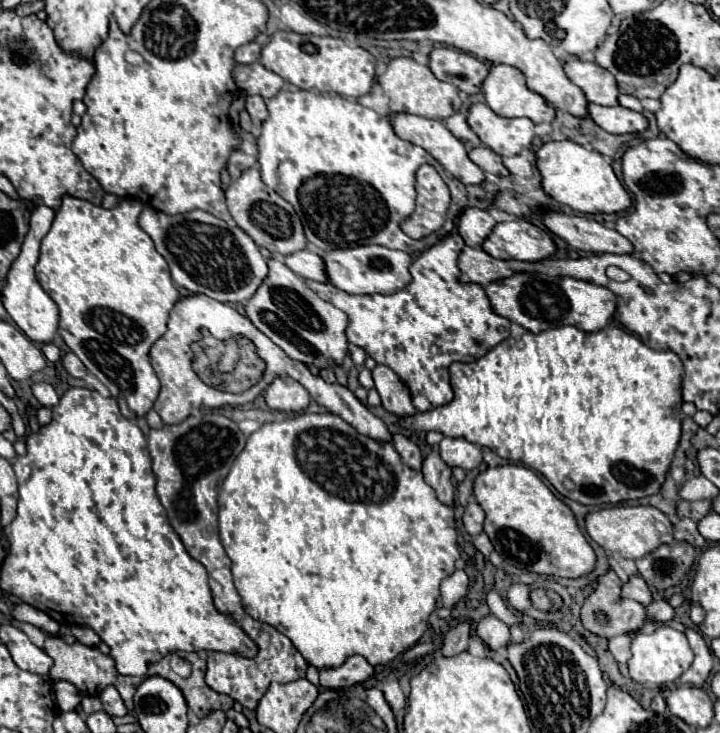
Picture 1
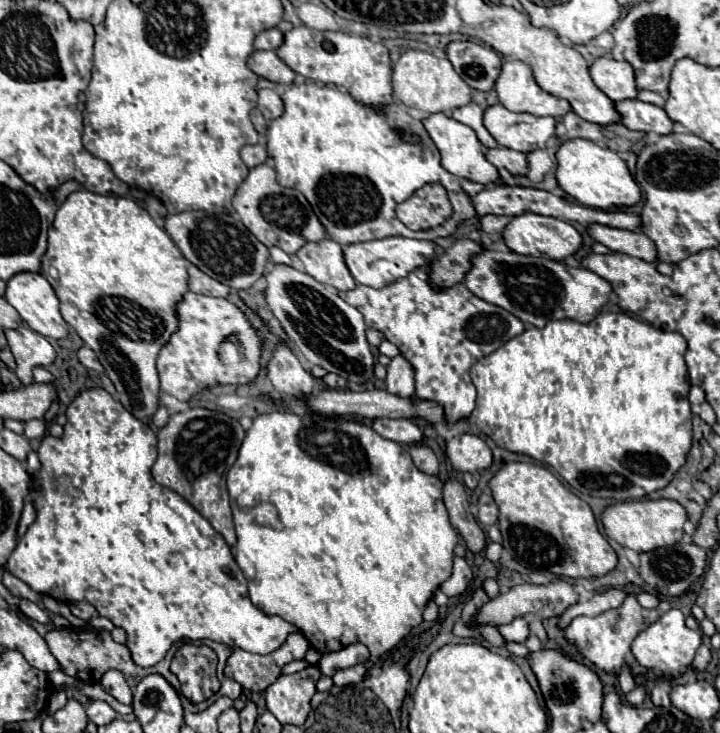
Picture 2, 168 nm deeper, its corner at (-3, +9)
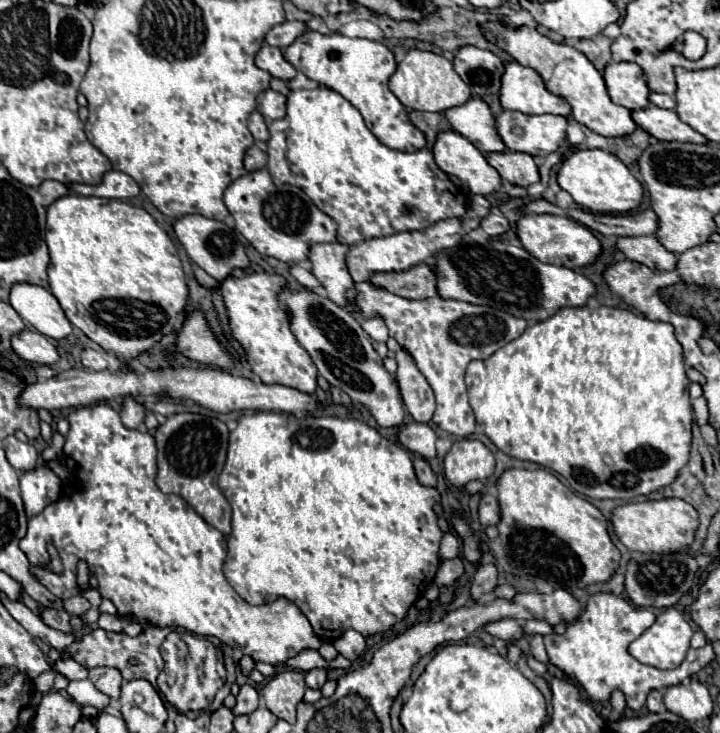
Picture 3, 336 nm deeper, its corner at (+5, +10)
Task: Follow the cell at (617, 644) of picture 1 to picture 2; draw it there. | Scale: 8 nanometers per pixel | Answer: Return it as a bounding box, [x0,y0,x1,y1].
[620,665,634,693]

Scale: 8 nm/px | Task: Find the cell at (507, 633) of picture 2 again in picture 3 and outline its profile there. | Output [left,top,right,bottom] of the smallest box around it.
[484,618,522,642]

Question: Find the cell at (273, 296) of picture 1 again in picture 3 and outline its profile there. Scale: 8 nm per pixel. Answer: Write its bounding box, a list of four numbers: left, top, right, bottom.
[284,290,406,428]

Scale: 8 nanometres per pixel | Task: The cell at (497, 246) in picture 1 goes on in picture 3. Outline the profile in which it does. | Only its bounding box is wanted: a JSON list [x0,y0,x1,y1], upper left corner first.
[518,214,602,268]

